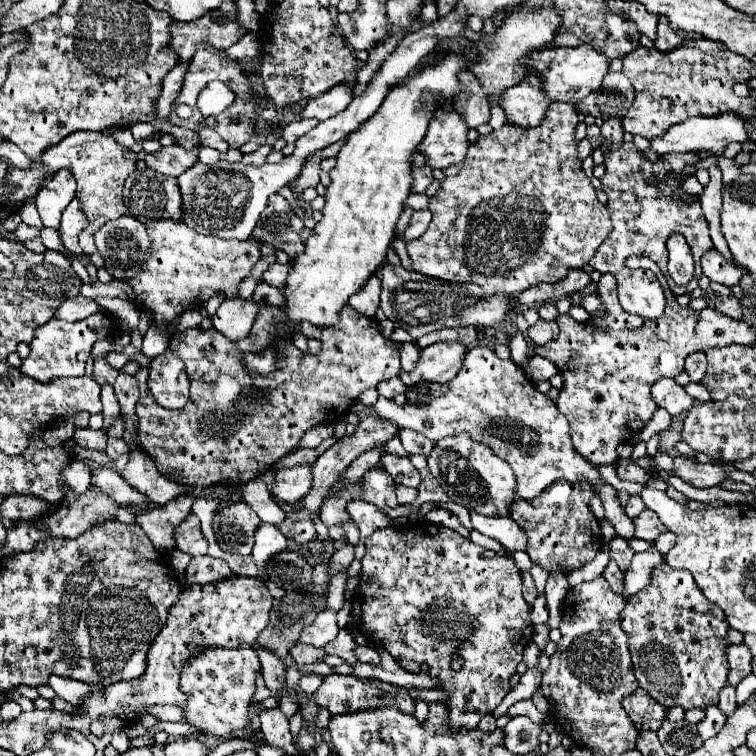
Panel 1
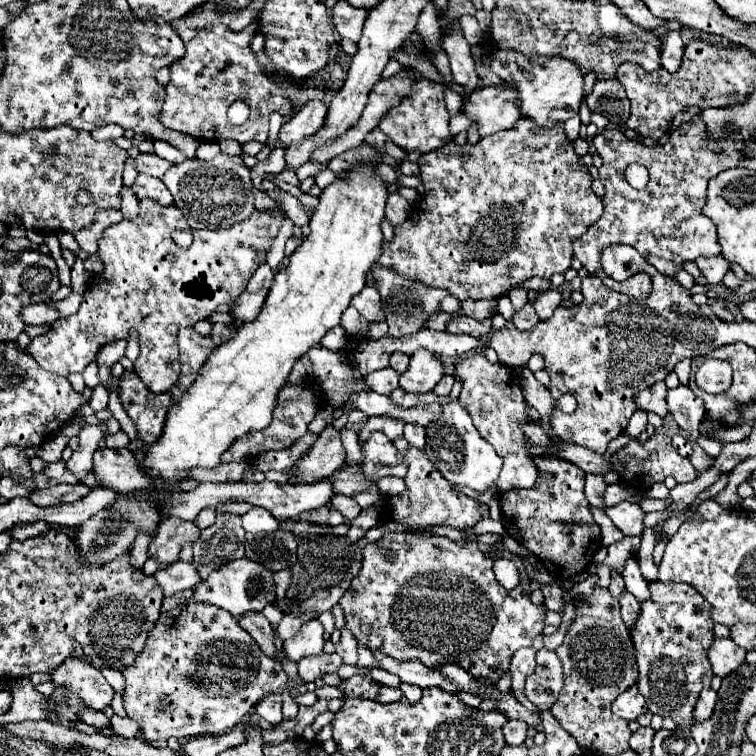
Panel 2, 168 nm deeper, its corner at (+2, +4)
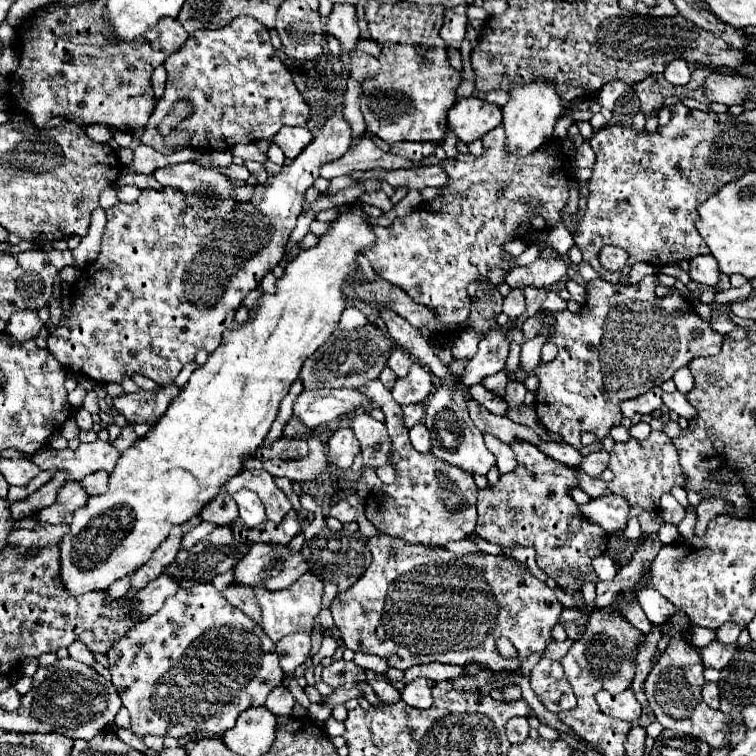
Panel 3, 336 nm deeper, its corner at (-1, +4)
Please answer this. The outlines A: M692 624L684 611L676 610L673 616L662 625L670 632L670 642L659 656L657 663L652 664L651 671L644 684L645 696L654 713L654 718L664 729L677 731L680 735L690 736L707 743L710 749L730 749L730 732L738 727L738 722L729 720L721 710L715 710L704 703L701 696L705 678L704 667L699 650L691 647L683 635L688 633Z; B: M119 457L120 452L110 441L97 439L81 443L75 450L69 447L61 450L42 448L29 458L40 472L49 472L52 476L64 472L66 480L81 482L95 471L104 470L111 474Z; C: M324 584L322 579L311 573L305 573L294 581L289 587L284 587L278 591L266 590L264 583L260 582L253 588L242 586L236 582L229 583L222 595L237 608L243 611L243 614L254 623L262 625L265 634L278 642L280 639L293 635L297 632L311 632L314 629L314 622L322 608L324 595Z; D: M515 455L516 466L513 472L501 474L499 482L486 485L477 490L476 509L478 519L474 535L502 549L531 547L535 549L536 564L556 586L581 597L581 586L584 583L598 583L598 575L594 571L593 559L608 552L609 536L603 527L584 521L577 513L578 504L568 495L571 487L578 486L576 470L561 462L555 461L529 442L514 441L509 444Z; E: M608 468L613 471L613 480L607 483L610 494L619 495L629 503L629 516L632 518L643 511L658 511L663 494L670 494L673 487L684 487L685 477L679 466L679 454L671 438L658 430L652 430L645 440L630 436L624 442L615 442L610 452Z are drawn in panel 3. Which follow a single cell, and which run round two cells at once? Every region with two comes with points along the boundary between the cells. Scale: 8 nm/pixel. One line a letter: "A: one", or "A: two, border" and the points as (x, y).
A: one
B: one
C: two, border (253, 588), (252, 591), (260, 609), (262, 624)
D: one
E: one

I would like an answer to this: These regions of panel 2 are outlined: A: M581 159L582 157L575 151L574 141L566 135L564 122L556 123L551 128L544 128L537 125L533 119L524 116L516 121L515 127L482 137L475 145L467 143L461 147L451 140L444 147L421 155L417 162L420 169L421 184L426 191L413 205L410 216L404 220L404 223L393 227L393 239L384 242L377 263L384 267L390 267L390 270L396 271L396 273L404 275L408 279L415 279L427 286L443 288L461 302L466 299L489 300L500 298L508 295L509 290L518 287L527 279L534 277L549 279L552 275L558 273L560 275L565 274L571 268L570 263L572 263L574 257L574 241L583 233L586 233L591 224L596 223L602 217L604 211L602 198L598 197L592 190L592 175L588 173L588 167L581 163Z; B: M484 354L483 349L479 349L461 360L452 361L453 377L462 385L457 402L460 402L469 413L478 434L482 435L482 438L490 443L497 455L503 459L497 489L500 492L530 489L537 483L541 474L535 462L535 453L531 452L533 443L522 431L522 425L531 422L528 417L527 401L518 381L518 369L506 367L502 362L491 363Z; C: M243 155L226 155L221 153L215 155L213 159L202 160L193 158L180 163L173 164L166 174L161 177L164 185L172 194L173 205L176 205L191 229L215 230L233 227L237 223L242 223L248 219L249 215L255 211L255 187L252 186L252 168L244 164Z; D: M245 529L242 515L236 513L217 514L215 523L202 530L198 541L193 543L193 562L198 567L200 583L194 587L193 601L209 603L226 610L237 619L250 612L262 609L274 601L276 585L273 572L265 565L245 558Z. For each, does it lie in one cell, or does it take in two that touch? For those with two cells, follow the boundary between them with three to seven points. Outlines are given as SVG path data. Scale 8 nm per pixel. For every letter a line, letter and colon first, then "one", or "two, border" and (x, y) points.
A: one
B: one
C: one
D: two, border (244, 558), (235, 558), (222, 564), (201, 580)

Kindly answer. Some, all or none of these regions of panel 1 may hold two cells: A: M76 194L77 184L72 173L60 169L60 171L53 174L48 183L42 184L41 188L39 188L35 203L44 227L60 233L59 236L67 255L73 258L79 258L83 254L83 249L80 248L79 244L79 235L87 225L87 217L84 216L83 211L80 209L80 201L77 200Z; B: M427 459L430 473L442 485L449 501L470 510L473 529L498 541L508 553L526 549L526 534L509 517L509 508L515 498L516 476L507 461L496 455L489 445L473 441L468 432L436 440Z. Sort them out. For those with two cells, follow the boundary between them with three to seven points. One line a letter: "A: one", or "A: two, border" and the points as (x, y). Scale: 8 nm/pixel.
A: two, border (75, 197), (62, 212), (59, 231)
B: two, border (470, 510), (477, 510), (481, 514), (490, 516), (508, 516)

